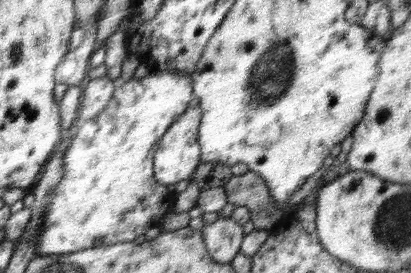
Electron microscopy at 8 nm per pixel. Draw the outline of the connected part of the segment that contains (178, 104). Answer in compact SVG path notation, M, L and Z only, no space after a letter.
M153 70L149 75L143 77L143 79L136 79L133 77L130 81L120 81L117 83L113 95L110 97L110 102L107 107L97 116L87 121L81 121L78 124L78 130L75 137L72 139L70 146L64 153L64 178L56 185L54 193L52 193L53 199L51 203L46 207L45 216L43 216L43 222L41 222L40 236L38 237L37 253L36 256L46 255L61 255L61 254L73 254L81 250L91 249L99 246L110 246L114 243L131 242L135 237L143 235L147 229L155 227L163 215L167 215L167 211L171 209L173 205L173 199L167 195L167 186L159 183L154 178L154 153L159 147L163 135L167 133L170 125L177 122L178 119L189 109L189 101L194 95L194 77L191 74L183 74L183 72L173 71L155 71Z

